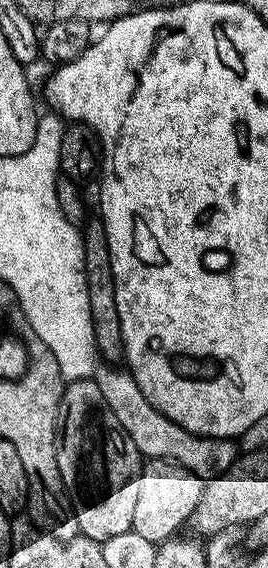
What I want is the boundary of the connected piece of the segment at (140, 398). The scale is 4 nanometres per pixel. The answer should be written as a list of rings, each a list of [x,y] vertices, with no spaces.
[[[108,366],[97,367],[94,379],[98,390],[102,390],[102,398],[106,398],[106,406],[114,410],[114,418],[122,422],[122,430],[134,442],[141,457],[152,462],[171,462],[186,472],[193,472],[205,482],[223,477],[224,473],[236,463],[238,451],[232,440],[216,440],[213,436],[196,436],[190,430],[178,426],[170,418],[166,418],[142,394],[136,380],[124,370],[113,370]]]

